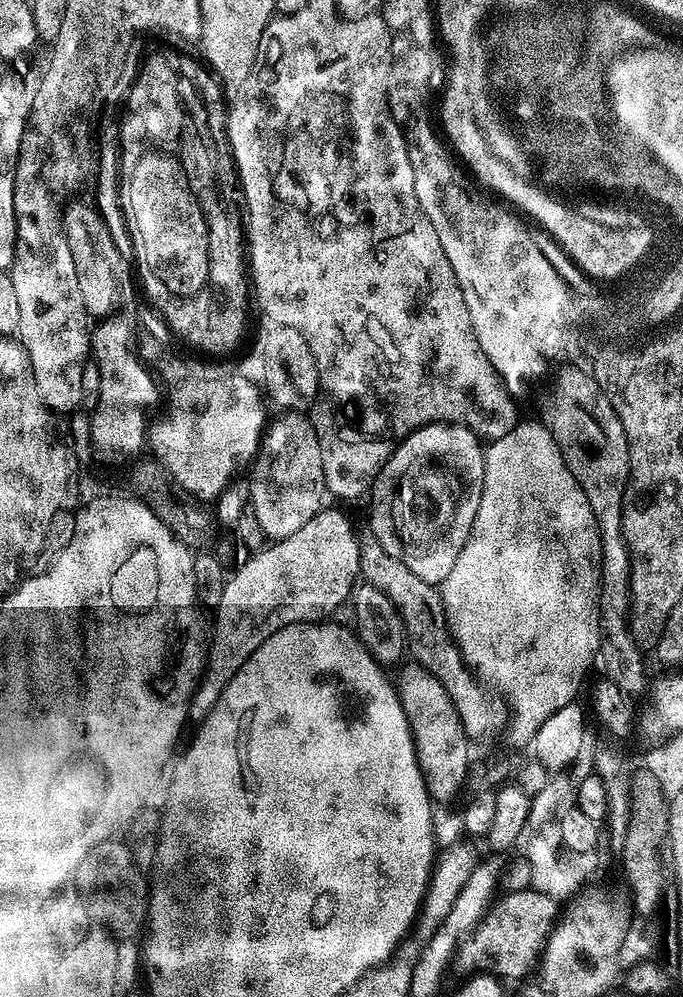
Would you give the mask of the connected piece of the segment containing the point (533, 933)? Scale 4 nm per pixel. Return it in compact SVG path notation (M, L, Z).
M534 888L509 891L503 896L482 919L482 923L473 934L472 945L478 949L479 956L486 963L494 966L492 970L497 977L520 980L535 971L558 922L560 904Z

